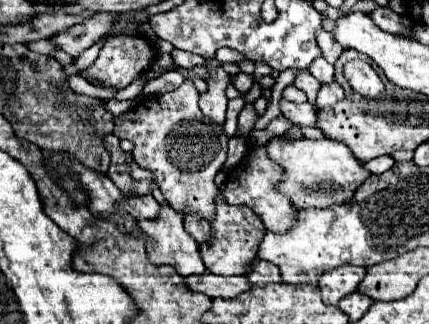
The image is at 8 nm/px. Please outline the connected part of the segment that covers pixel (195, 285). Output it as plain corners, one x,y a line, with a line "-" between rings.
201,273
201,275
185,277
185,283
187,283
187,287
191,291
203,293
203,295
207,295
211,299
215,299
215,297
231,299
231,297
237,297
237,295
245,293
247,289
251,289
245,275
221,277
221,275
213,275
213,273

